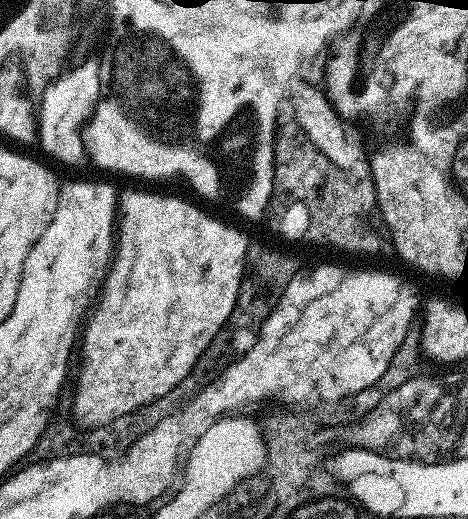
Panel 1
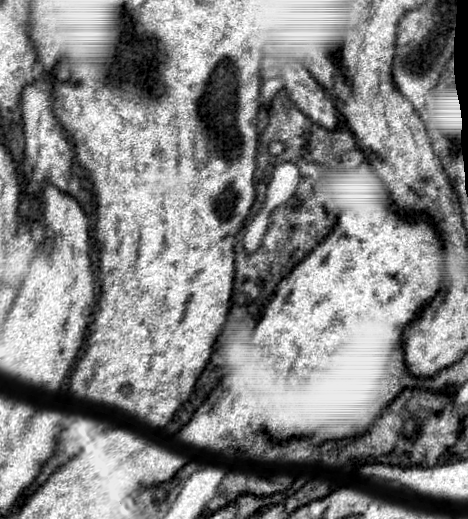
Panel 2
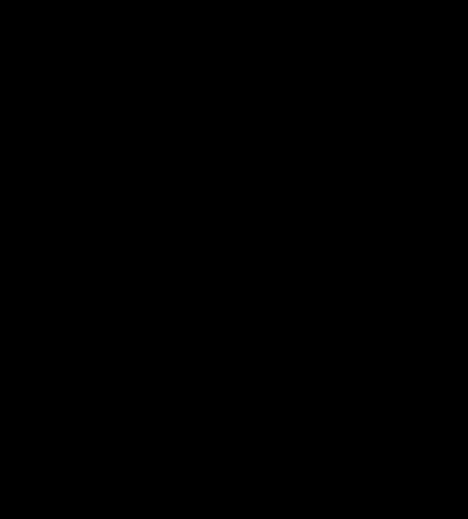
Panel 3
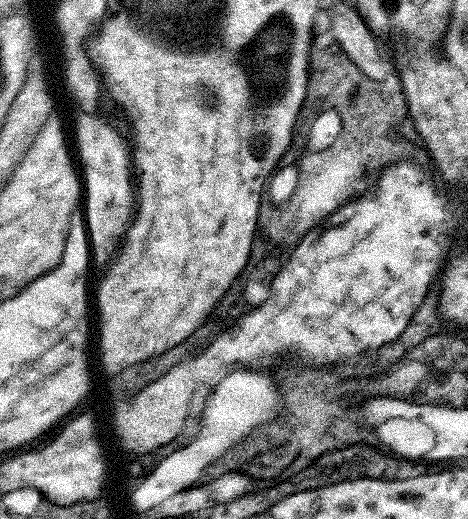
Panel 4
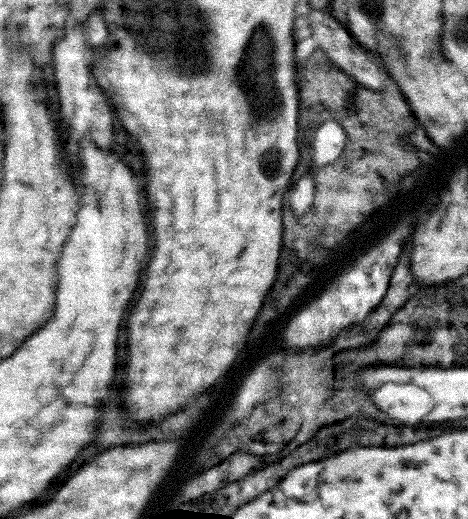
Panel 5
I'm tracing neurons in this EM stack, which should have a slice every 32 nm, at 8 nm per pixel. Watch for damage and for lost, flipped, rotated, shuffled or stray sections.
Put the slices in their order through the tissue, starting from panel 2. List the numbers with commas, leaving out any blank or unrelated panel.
2, 5, 4, 1

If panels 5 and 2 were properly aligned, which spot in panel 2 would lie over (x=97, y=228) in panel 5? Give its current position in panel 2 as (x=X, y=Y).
(x=47, y=279)

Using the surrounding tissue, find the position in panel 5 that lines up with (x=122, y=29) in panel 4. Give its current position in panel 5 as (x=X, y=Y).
(x=130, y=57)

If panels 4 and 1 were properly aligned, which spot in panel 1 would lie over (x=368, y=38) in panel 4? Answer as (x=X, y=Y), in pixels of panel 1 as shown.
(x=335, y=124)

